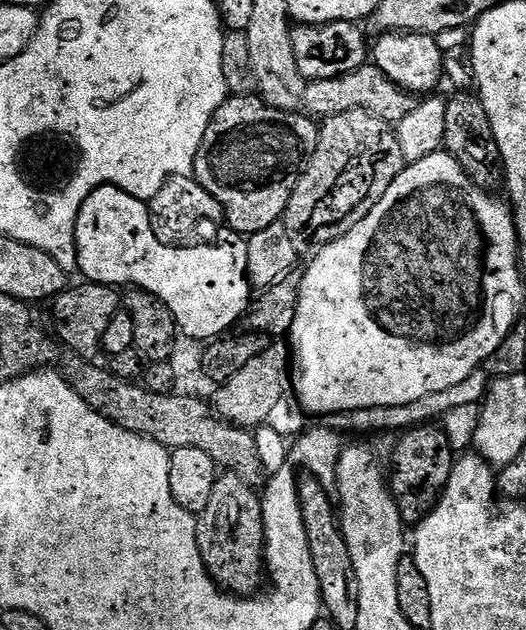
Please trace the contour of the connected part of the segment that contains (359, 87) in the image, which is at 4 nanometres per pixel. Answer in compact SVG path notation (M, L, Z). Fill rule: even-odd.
M369 63L341 77L309 81L303 108L316 119L342 115L346 111L366 111L383 121L398 123L414 111L416 104L418 101L413 94L398 88L379 67Z

